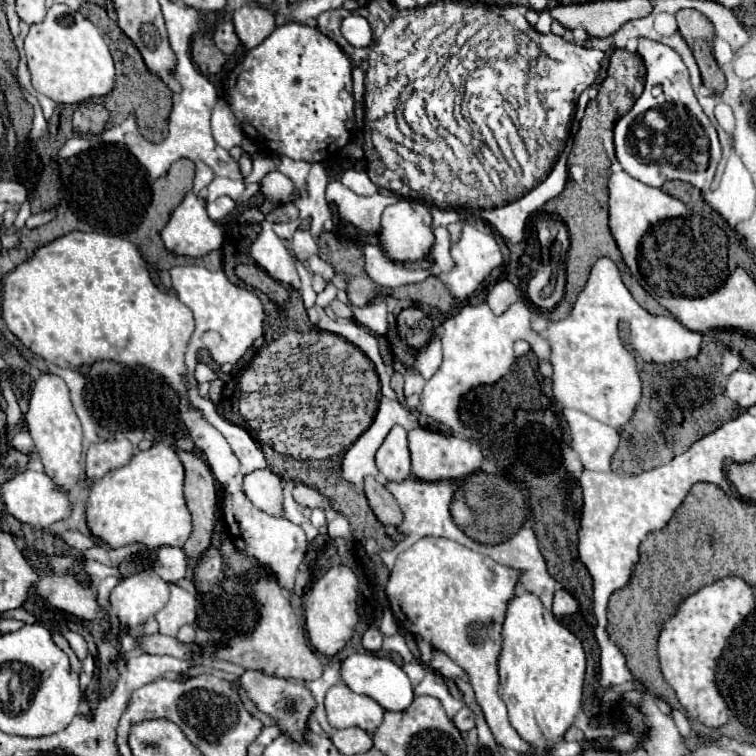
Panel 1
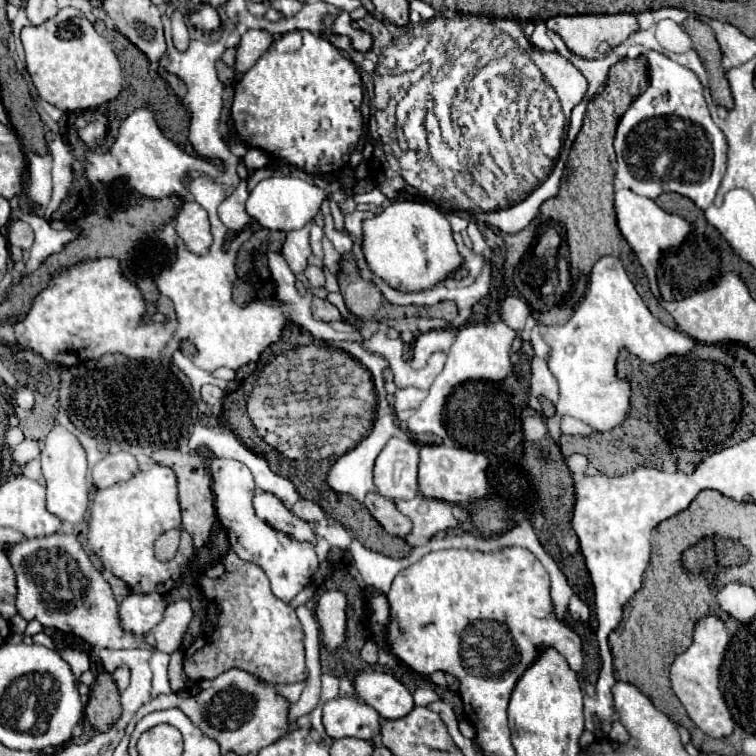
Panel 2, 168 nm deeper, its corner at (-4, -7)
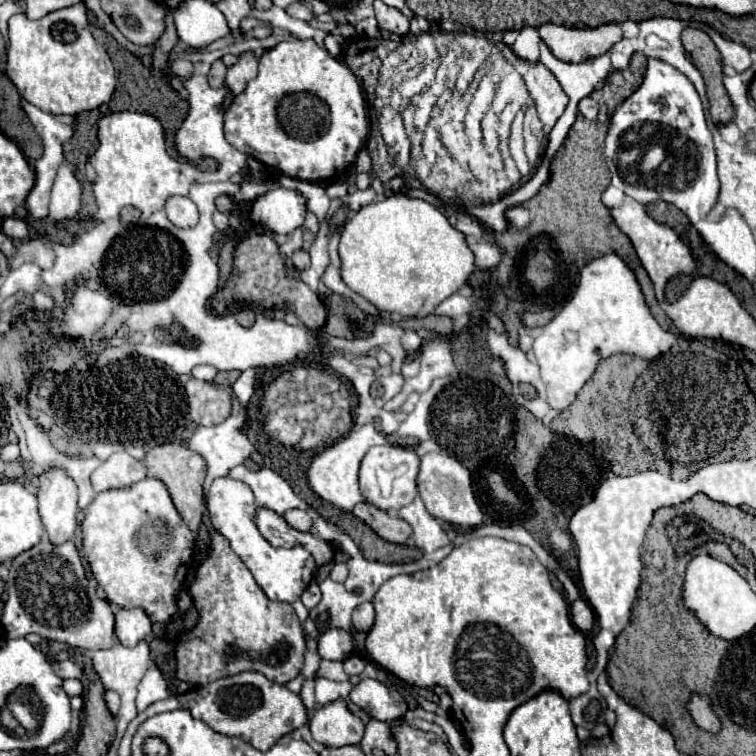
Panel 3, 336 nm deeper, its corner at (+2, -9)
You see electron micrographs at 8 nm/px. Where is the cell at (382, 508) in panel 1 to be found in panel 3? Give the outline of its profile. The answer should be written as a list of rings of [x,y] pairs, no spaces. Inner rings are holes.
[[[361,502],[351,512],[353,516],[361,518],[377,536],[381,536],[383,540],[391,540],[393,544],[405,544],[411,536],[411,526],[405,520],[395,518],[371,504]]]

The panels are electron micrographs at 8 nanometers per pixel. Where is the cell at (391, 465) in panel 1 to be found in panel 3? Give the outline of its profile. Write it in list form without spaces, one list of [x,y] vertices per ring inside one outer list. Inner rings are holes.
[[[383,444],[373,446],[359,468],[359,486],[365,500],[379,510],[399,510],[407,506],[417,496],[417,472],[419,472],[419,456],[413,448]]]

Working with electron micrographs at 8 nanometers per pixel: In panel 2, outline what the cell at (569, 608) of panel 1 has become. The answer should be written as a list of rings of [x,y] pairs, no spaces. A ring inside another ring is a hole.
[[[571,596],[571,600],[569,600],[569,614],[575,618],[575,620],[581,620],[581,622],[585,622],[585,620],[589,620],[589,608],[587,608],[587,604],[579,598],[579,596]]]

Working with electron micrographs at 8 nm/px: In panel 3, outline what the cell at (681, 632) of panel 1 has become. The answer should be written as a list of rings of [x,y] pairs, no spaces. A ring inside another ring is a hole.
[[[695,694],[695,696],[691,698],[691,702],[689,702],[689,712],[691,712],[693,720],[695,720],[701,728],[705,728],[705,730],[709,730],[709,732],[719,732],[719,730],[721,730],[721,722],[719,722],[719,718],[715,716],[715,712],[711,710],[711,704],[709,704],[709,700],[707,700],[705,696]]]

